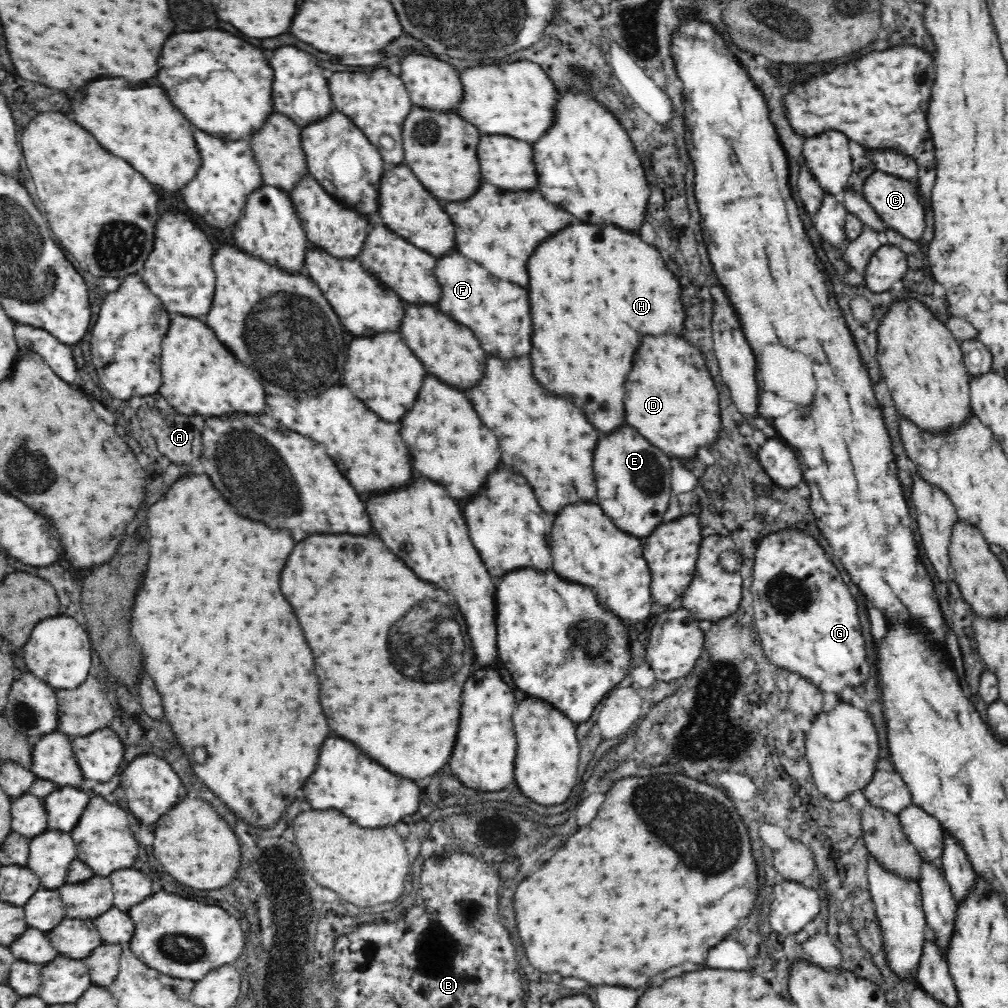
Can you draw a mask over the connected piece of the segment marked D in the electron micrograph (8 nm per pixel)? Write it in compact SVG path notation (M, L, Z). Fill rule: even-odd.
M666 334L646 336L634 356L626 390L626 422L666 456L692 460L698 448L716 442L720 432L719 392L704 366L702 354L684 338Z

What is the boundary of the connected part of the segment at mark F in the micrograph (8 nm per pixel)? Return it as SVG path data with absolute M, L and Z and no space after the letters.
M458 252L440 258L435 275L442 292L438 308L442 312L448 312L448 316L452 316L456 322L468 326L488 354L494 354L502 360L510 360L530 352L532 330L530 316L526 318L526 314L530 312L526 288L518 288L510 282L498 280L496 276L490 276L486 268L478 266L472 260L466 260Z

